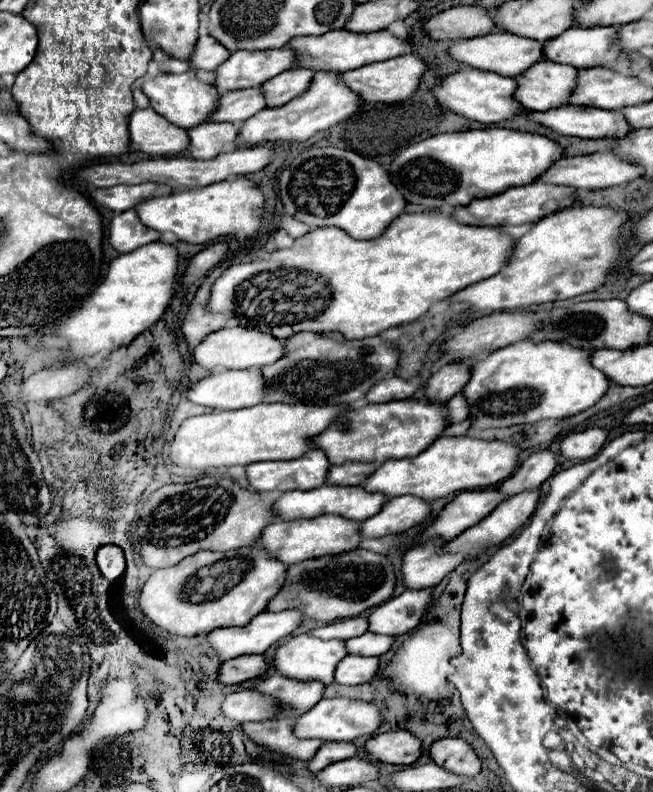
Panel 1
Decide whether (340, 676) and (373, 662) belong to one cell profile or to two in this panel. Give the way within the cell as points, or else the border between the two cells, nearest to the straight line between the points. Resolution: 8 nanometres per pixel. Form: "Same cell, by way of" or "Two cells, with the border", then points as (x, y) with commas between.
Same cell, by way of (356, 671)

